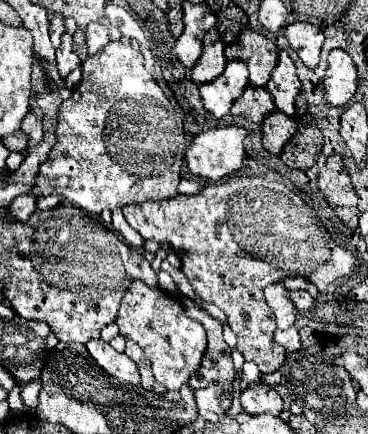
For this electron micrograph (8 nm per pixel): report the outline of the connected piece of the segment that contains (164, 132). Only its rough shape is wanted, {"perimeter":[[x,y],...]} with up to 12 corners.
{"perimeter":[[140,50],[82,62],[32,194],[176,196],[182,114]]}

